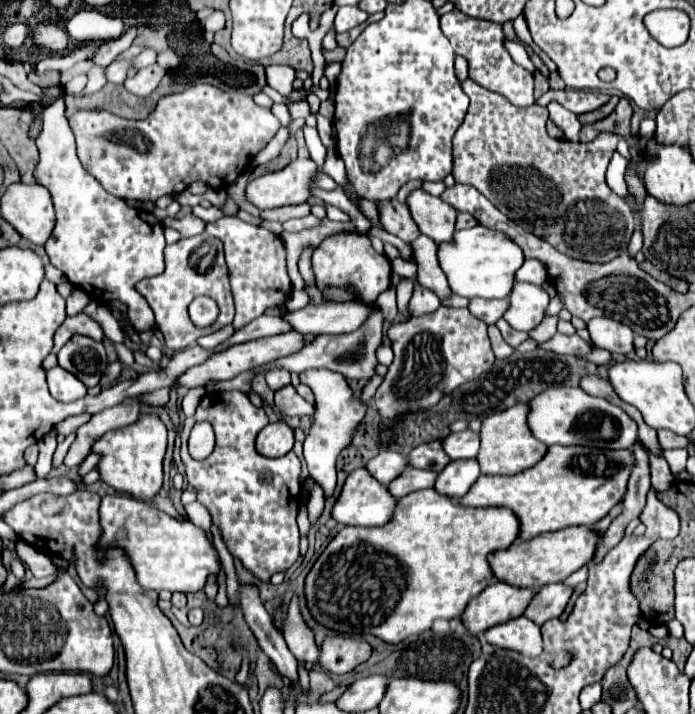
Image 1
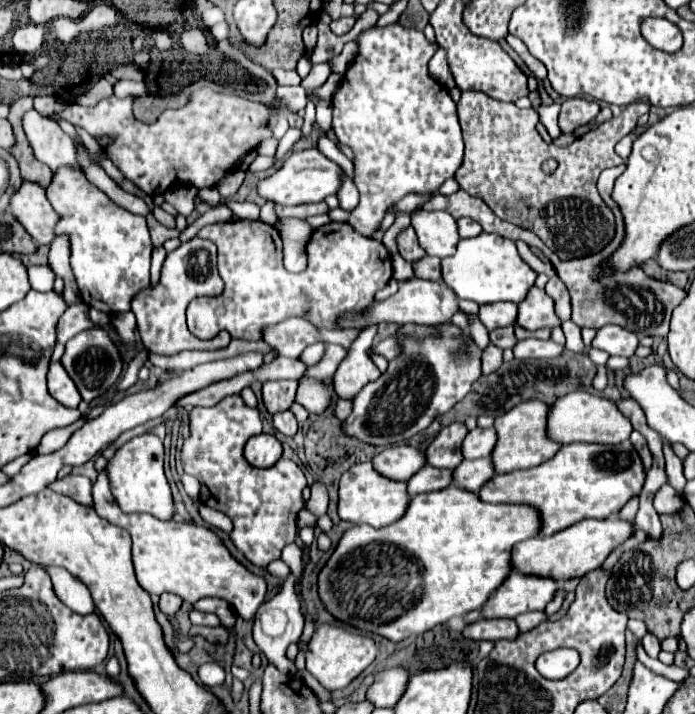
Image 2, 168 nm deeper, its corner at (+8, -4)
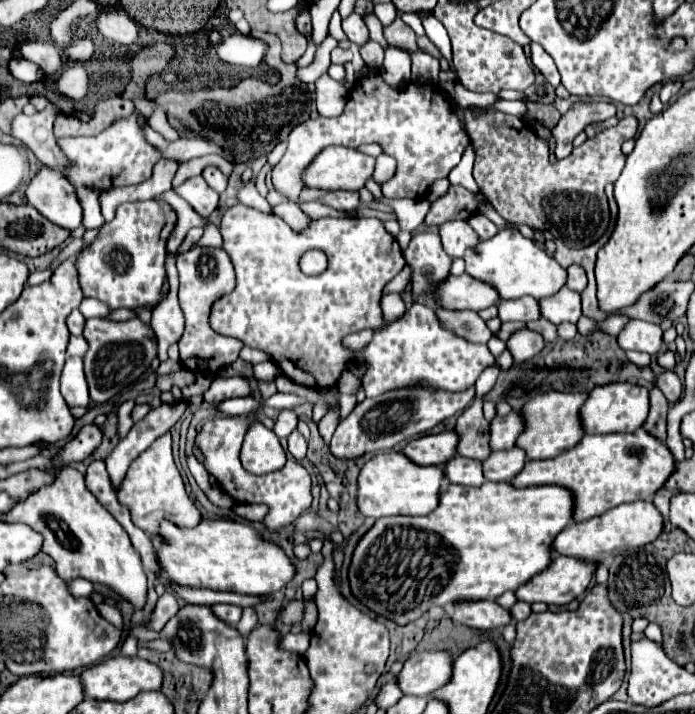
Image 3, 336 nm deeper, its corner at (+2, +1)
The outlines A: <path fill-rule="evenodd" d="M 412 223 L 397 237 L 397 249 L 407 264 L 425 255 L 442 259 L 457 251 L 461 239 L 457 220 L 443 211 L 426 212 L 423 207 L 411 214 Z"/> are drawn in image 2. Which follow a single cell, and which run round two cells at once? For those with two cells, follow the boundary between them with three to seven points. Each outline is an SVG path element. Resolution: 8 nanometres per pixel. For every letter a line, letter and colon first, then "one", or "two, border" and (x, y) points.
A: two, border (411, 226), (419, 245), (427, 253)

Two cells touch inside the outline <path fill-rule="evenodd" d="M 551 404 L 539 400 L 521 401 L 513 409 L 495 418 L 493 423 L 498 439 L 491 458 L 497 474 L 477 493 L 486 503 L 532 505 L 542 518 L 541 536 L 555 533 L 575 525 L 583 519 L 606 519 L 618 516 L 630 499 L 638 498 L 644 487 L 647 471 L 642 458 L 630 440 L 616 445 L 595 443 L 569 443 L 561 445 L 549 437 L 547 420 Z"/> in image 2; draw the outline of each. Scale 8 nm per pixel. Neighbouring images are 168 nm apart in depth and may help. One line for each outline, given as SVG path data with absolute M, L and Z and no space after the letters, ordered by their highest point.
M539 400L521 401L513 409L495 418L493 423L498 439L491 458L497 474L538 467L554 457L561 444L549 437L547 420L551 404Z
M630 440L616 445L569 443L538 467L494 474L477 495L486 503L536 507L542 518L541 536L552 536L583 519L618 516L630 499L639 497L646 475L642 458Z

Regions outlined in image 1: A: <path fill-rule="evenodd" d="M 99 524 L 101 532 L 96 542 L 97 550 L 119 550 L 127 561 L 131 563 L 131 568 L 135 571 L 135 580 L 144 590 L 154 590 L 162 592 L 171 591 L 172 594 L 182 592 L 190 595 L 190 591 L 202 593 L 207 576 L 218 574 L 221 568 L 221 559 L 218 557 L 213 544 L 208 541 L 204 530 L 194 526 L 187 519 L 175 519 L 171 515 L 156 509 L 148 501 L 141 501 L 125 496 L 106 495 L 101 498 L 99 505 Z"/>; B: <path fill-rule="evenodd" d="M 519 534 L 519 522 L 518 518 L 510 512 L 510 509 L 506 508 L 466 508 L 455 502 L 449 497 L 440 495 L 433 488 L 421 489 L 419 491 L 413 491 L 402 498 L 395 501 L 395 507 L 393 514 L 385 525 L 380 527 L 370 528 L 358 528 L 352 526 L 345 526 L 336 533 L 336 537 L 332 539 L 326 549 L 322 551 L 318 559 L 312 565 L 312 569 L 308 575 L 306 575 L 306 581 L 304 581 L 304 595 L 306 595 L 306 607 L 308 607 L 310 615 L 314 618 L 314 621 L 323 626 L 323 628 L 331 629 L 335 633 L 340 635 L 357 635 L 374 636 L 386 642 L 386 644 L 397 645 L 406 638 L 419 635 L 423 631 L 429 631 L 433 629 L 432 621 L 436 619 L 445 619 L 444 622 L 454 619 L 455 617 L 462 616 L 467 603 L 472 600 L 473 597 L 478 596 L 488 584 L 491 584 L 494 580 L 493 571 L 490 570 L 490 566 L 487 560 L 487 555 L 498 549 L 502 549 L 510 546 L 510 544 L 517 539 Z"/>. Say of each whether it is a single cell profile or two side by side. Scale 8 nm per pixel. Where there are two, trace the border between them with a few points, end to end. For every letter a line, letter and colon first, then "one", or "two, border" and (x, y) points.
A: one
B: one

